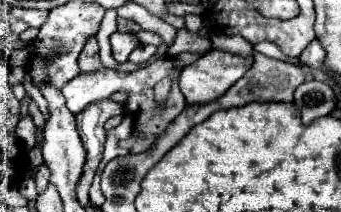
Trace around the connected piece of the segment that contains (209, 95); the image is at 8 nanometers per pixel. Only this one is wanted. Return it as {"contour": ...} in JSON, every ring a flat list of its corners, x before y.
{"contour":[[208,51,182,69,180,89,188,105,202,105,222,97,252,65,252,57]]}

